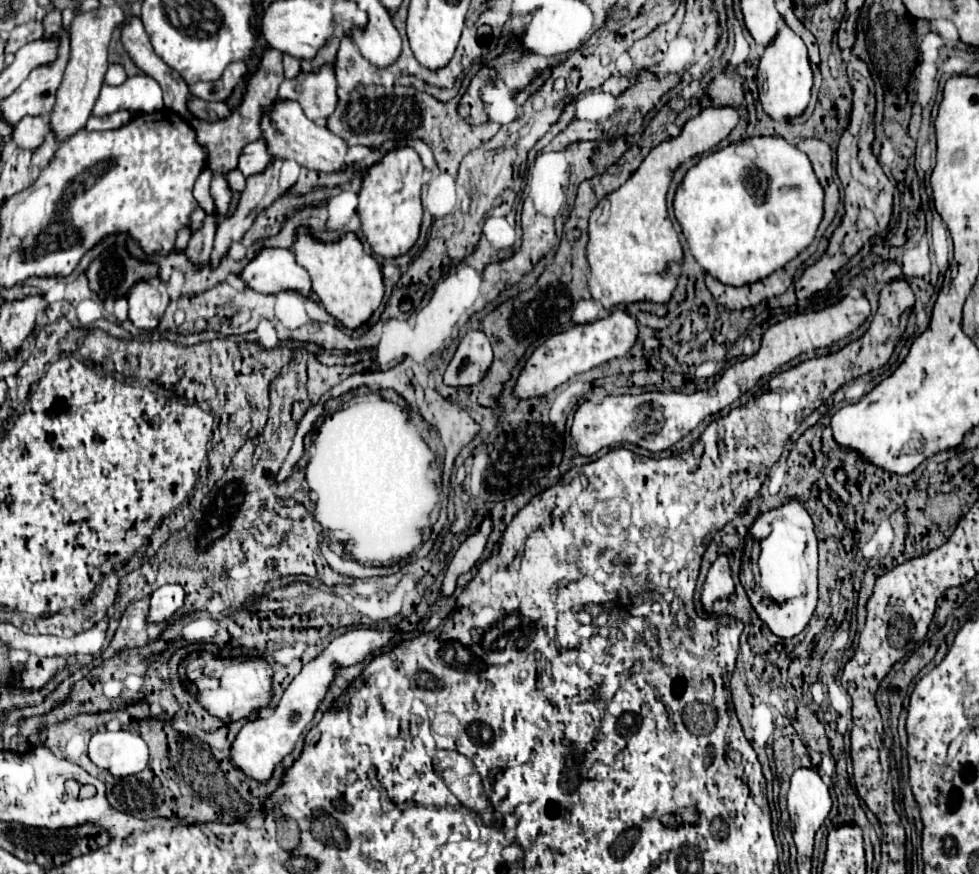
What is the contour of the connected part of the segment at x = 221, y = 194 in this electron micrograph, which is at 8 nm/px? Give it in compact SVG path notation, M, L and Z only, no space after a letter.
M214 175L214 177L212 177L210 193L212 193L212 197L214 197L218 215L220 215L220 217L226 217L226 215L228 215L228 209L230 209L230 203L232 203L234 191L230 189L230 185L228 185L228 181L226 181L224 175Z

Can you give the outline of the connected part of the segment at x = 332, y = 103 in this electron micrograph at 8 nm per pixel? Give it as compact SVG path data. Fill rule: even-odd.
M324 65L318 73L300 73L296 79L286 79L280 85L280 99L298 101L308 119L324 125L324 121L334 113L338 95L338 83L334 69Z

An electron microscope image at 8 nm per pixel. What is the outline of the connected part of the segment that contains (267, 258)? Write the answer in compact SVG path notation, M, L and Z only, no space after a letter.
M262 249L254 261L250 261L240 277L254 291L276 295L280 291L296 291L318 301L312 293L312 281L304 267L296 263L296 257L288 249Z

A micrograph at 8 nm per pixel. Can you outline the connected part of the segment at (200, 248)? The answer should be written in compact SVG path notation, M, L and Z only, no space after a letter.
M206 217L204 227L190 237L190 243L186 247L188 259L196 265L204 265L204 261L210 261L212 253L212 243L214 243L214 233L216 233L218 221L214 217Z

